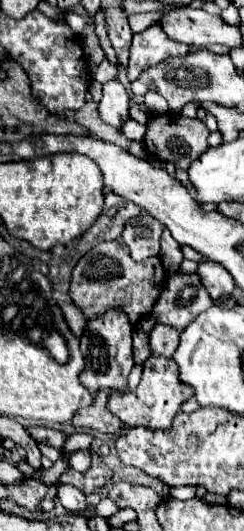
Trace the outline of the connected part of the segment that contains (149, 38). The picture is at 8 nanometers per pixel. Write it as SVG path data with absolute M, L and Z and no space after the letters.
M152 25L146 31L134 35L132 47L130 47L130 65L128 65L128 79L136 81L148 65L158 65L160 61L168 57L184 57L188 51L188 45L180 41L172 41L162 25Z

